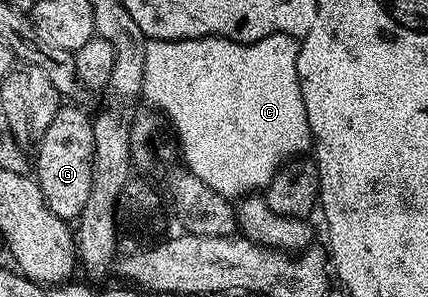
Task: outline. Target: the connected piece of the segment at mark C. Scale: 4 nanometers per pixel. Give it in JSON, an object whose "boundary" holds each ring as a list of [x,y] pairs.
{"boundary":[[[271,35],[257,43],[235,43],[229,39],[150,39],[144,44],[144,90],[143,98],[149,99],[166,118],[172,122],[176,130],[176,139],[180,142],[180,151],[184,154],[183,166],[198,177],[210,189],[220,195],[243,197],[267,188],[276,172],[288,162],[313,150],[312,130],[306,117],[306,105],[302,101],[302,89],[298,85],[298,53],[300,44],[295,35]]]}

